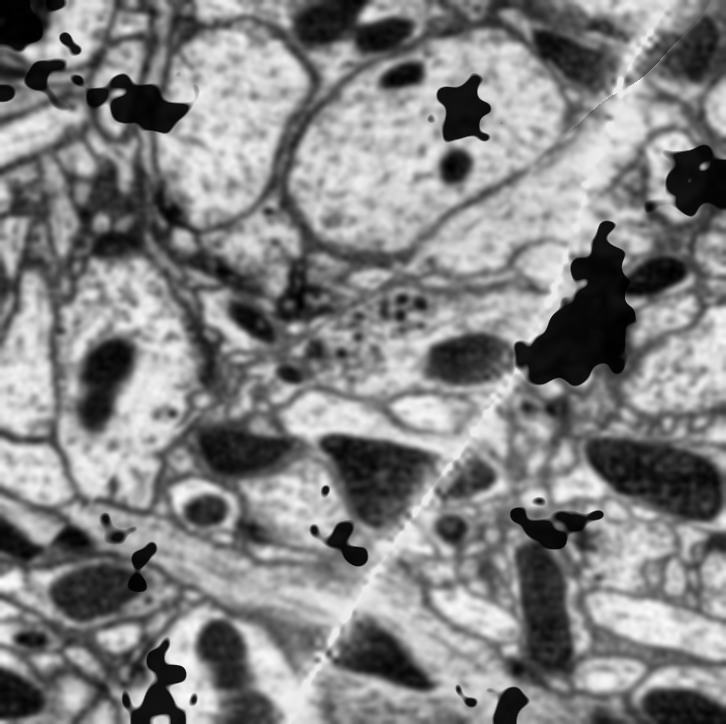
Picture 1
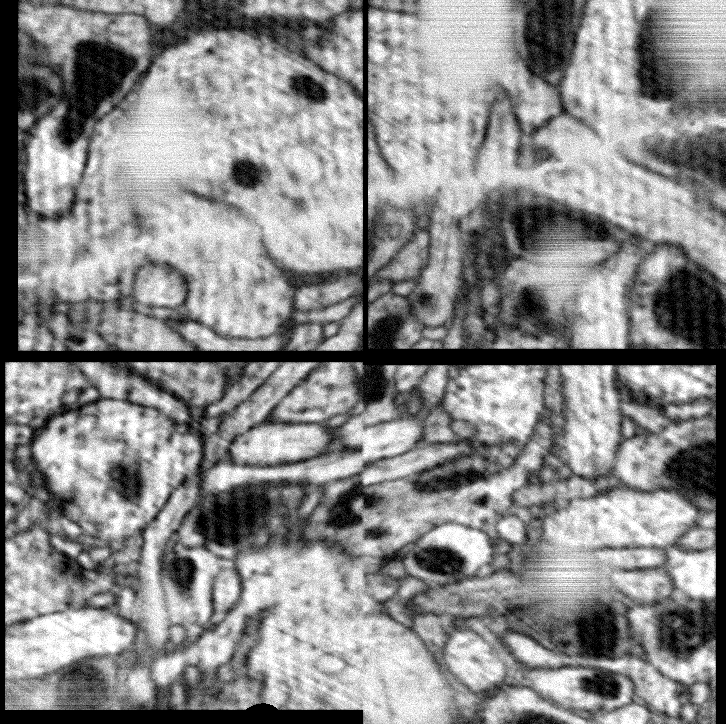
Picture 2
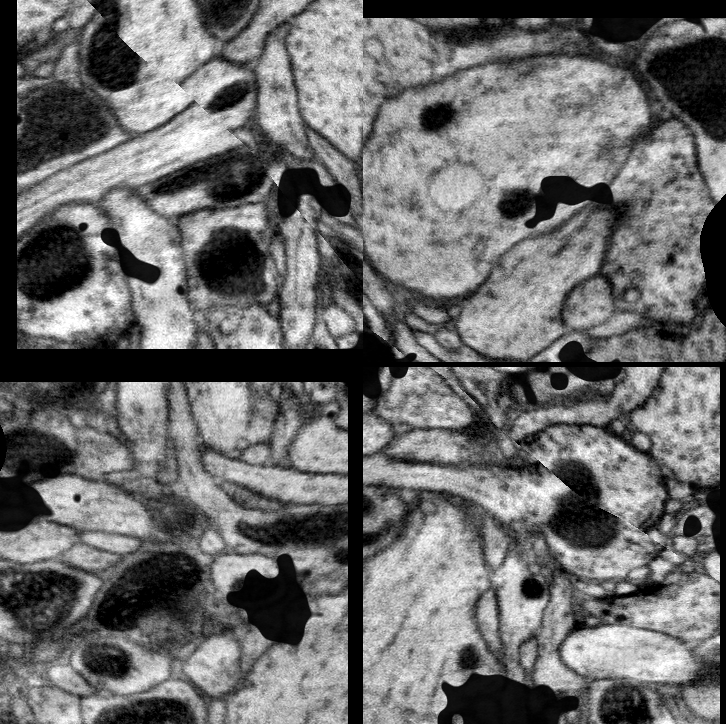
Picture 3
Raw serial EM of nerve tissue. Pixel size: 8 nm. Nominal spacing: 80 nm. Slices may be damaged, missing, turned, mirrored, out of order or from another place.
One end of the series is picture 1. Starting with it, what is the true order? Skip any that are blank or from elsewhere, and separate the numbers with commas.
1, 2, 3

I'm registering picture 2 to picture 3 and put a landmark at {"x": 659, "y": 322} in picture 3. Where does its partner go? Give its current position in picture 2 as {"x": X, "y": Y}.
{"x": 80, "y": 302}

